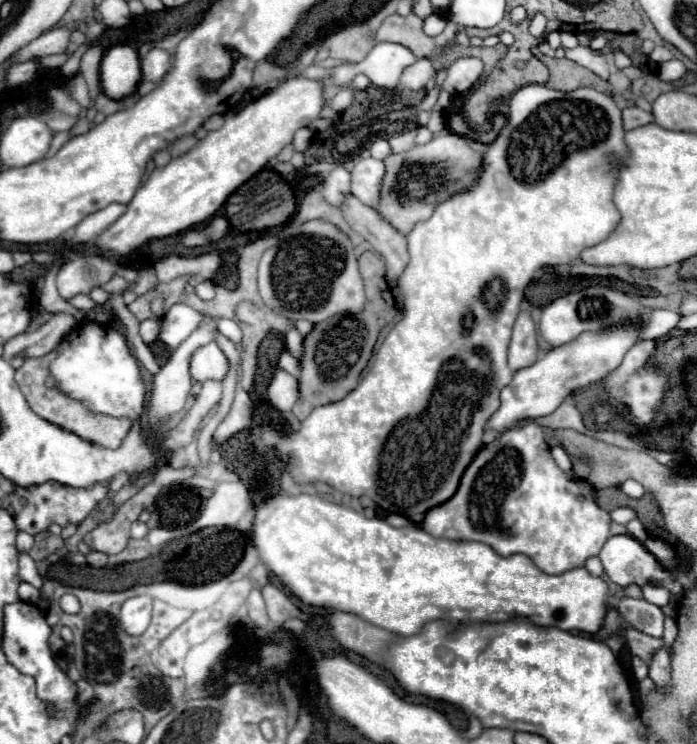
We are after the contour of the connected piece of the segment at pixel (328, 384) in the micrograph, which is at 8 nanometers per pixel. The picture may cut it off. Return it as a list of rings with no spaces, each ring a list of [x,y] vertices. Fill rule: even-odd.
[[[365,251],[359,257],[361,275],[367,291],[367,305],[357,315],[333,317],[323,323],[317,323],[311,333],[303,341],[303,357],[301,357],[301,377],[299,377],[299,401],[295,403],[295,417],[305,419],[311,409],[327,403],[341,401],[349,391],[353,391],[359,383],[359,375],[371,359],[373,345],[379,337],[379,331],[393,321],[397,315],[395,297],[385,281],[385,263],[373,251]]]

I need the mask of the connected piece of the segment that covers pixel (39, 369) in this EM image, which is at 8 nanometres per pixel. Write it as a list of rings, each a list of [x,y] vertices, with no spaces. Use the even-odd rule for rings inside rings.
[[[57,347],[53,351],[49,351],[43,357],[37,359],[25,359],[25,363],[15,371],[15,381],[21,389],[21,393],[25,395],[29,407],[45,421],[57,425],[57,427],[65,427],[67,431],[73,431],[77,437],[89,441],[89,443],[97,443],[101,447],[119,447],[125,439],[125,435],[131,431],[133,421],[131,419],[113,419],[111,415],[97,415],[93,411],[89,411],[83,403],[77,403],[77,399],[69,399],[67,395],[61,395],[61,391],[57,391],[55,387],[55,379],[49,371],[49,363],[57,357]]]

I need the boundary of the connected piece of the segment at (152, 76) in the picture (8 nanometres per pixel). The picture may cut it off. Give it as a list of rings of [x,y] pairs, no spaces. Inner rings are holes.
[[[151,49],[145,59],[141,61],[141,71],[143,71],[143,79],[151,81],[151,83],[161,83],[161,79],[167,75],[171,67],[171,57],[165,49]]]

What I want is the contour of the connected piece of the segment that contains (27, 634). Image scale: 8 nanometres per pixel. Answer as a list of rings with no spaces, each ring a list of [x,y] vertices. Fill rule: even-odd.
[[[19,601],[15,605],[5,607],[5,629],[3,629],[3,651],[9,659],[9,663],[17,665],[17,669],[25,675],[35,677],[37,681],[37,695],[49,703],[55,705],[57,709],[69,711],[75,709],[75,695],[77,695],[77,685],[67,677],[67,673],[55,663],[51,649],[49,649],[49,639],[51,627],[45,621],[45,615],[41,609],[33,603]]]

